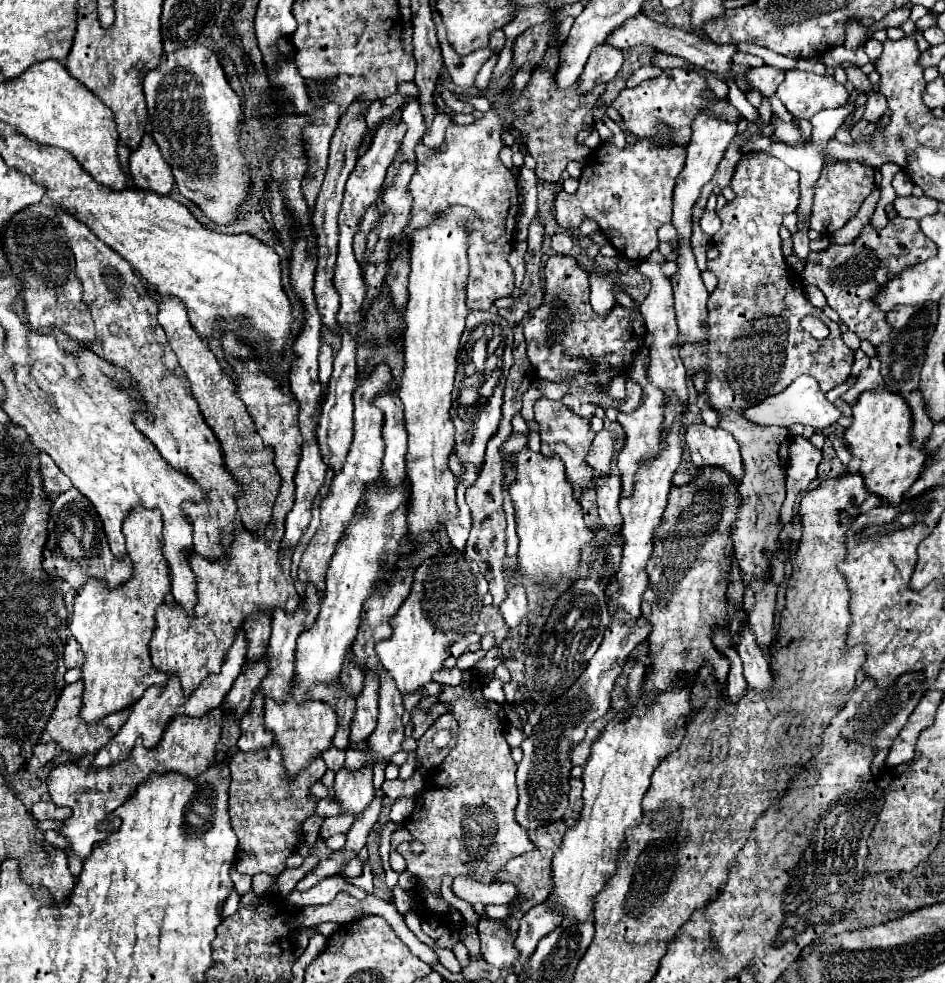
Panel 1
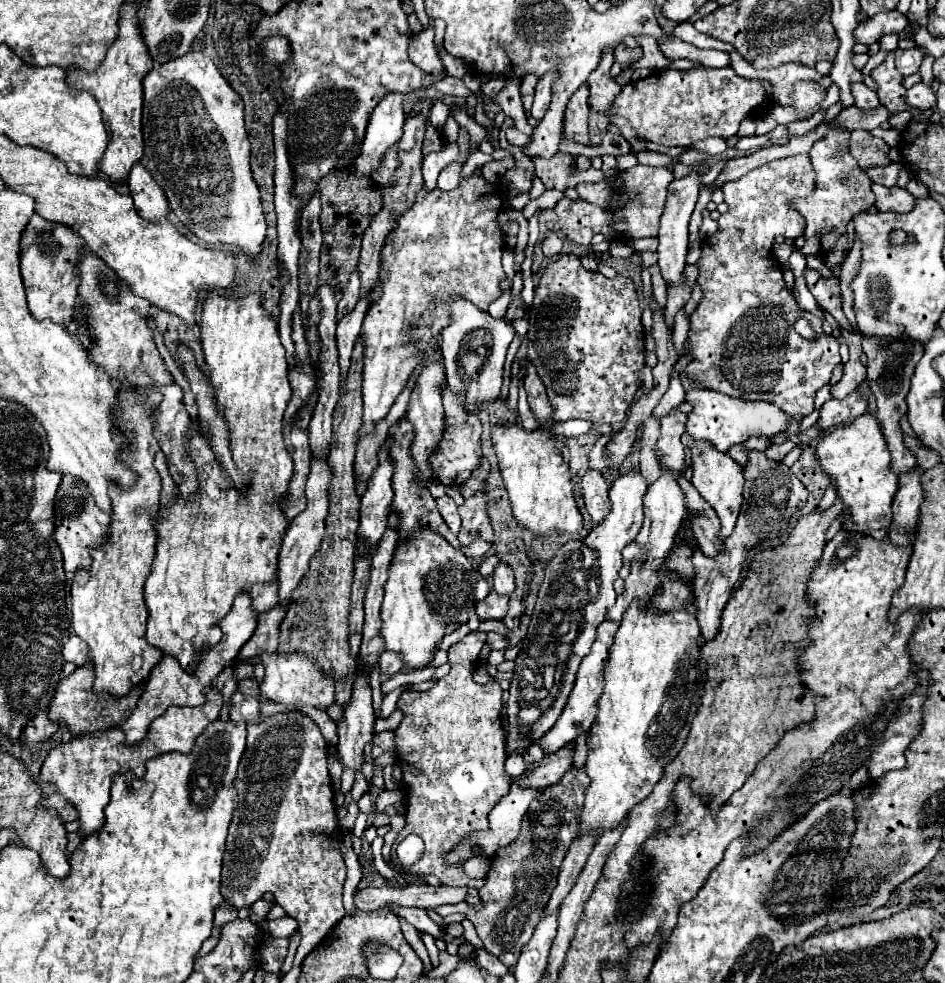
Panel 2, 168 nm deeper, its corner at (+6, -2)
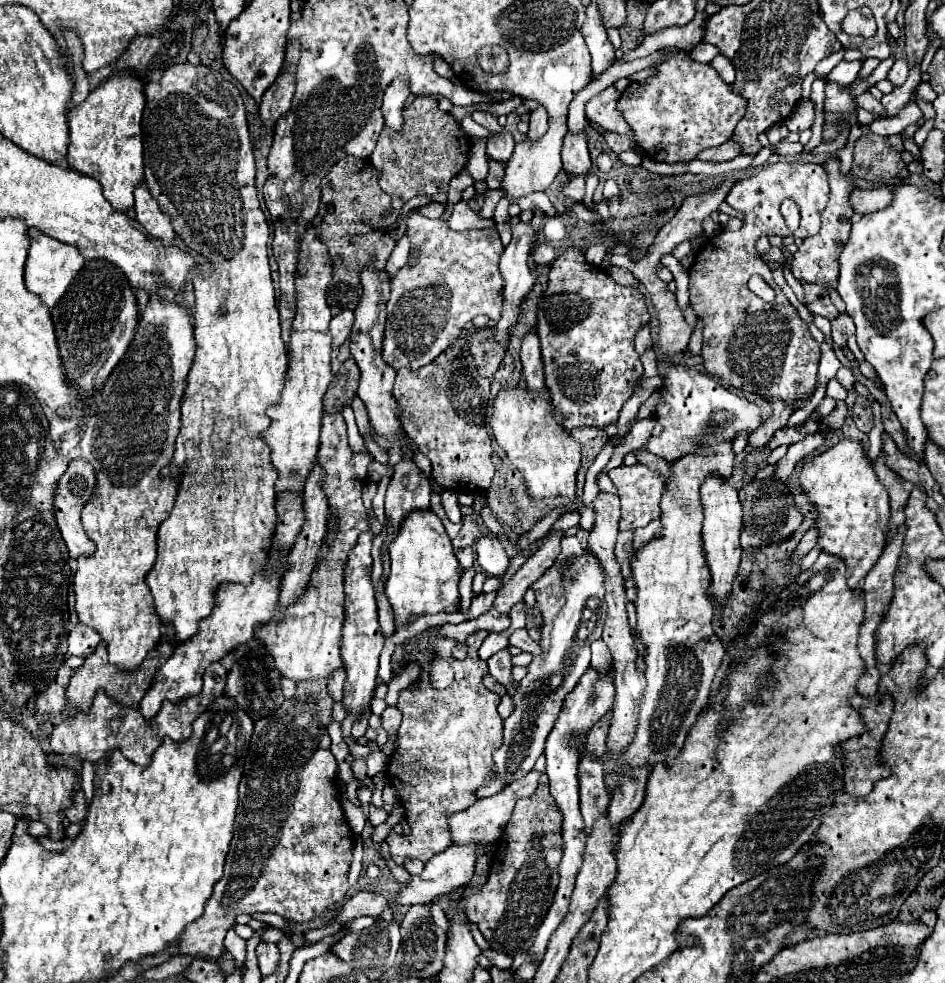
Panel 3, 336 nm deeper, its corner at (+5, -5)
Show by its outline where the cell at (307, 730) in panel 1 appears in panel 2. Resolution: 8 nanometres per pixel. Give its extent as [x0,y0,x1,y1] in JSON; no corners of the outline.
[260,652,334,710]

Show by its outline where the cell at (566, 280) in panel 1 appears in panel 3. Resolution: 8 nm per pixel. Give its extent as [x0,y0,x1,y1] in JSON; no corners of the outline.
[537,247,649,429]

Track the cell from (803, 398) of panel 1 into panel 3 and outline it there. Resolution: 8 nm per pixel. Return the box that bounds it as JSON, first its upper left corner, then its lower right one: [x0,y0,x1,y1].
[647,359,763,463]

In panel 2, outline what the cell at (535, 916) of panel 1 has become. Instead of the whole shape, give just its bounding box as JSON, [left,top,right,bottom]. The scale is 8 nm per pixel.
[542,840,594,918]

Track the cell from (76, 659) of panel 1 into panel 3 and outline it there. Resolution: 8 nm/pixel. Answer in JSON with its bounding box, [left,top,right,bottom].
[69,623,101,657]

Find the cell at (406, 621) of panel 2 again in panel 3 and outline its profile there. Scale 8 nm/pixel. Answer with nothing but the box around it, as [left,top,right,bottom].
[385,511,459,625]

